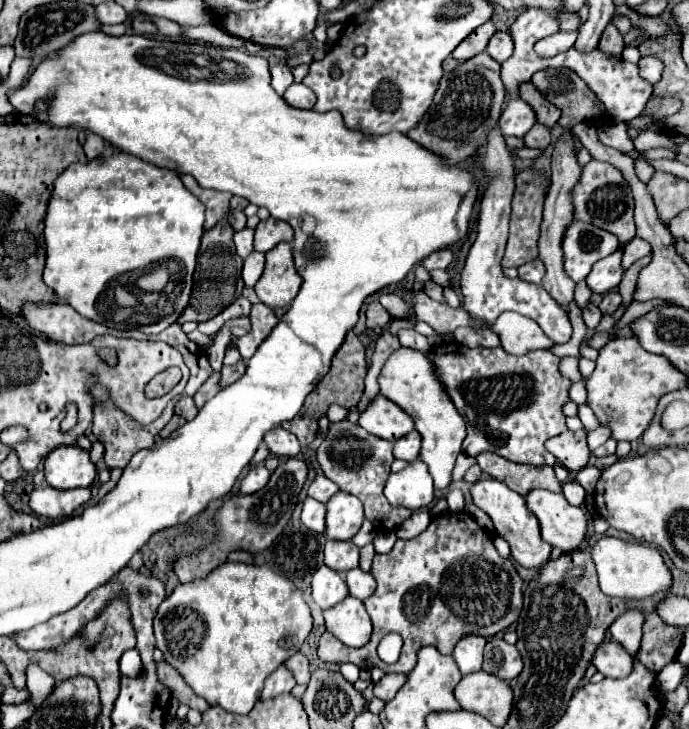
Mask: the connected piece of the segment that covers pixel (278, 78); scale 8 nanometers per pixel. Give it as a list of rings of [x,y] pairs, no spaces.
[[[280,62],[280,64],[276,64],[272,68],[272,88],[276,90],[276,94],[282,96],[292,82],[294,82],[294,78],[292,78],[292,72],[290,72],[290,68],[286,64]]]

